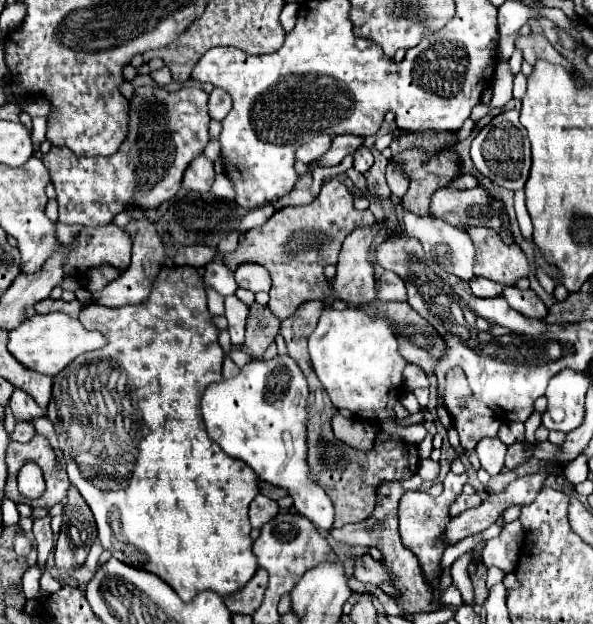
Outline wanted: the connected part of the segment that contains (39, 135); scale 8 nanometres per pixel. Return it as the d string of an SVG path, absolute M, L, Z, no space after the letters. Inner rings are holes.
M34 117L34 133L32 133L32 141L34 141L34 153L40 149L40 143L44 141L46 135L46 119L44 117Z

